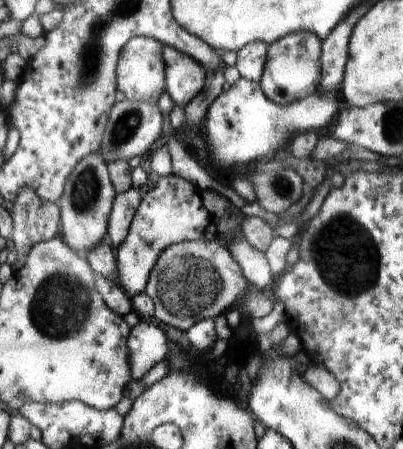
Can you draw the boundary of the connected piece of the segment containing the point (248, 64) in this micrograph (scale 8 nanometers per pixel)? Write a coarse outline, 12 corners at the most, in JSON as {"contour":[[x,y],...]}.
{"contour":[[253,42],[237,52],[235,68],[255,84],[265,74],[269,44]]}

